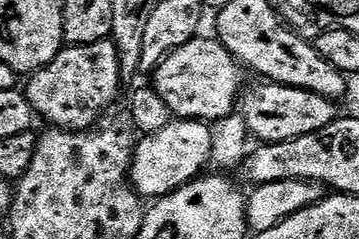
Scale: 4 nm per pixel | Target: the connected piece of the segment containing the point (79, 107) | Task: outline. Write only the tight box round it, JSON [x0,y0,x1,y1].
[26,37,122,132]

